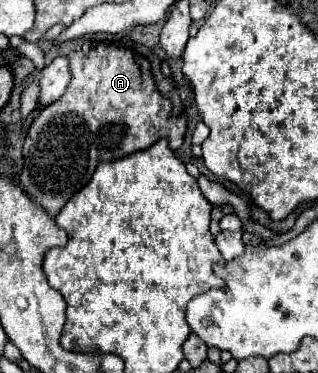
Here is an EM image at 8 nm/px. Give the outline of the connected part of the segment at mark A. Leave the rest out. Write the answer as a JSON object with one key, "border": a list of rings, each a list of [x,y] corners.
{"border":[[[98,45],[88,55],[82,51],[74,51],[68,55],[70,61],[70,87],[58,103],[42,109],[40,115],[32,121],[26,139],[24,139],[24,167],[20,173],[20,187],[24,193],[44,207],[44,211],[56,219],[62,207],[72,199],[76,191],[80,191],[90,179],[94,169],[102,161],[116,161],[124,155],[148,149],[160,139],[170,143],[170,149],[178,149],[184,141],[186,133],[186,119],[184,117],[170,117],[172,105],[166,97],[158,93],[154,87],[154,79],[150,73],[150,63],[138,53],[128,49],[116,49],[110,45]]]}

